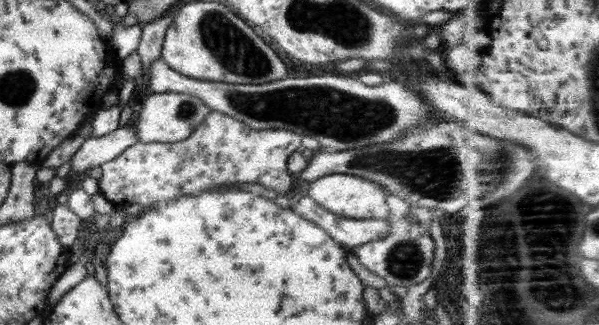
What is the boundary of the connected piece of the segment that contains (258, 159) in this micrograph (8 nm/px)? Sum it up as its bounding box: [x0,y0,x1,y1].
[97,111,302,207]

